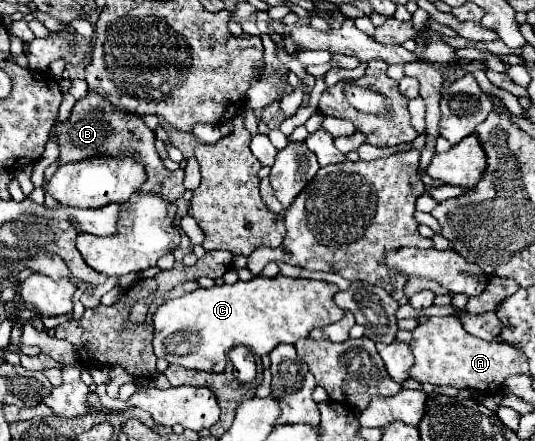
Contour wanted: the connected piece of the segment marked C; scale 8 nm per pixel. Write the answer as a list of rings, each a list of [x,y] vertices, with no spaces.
[[[284,275],[272,279],[254,277],[234,285],[196,289],[184,297],[164,301],[156,309],[152,317],[154,353],[174,365],[222,373],[228,365],[228,351],[238,345],[252,347],[254,353],[262,357],[280,343],[294,345],[306,339],[312,329],[342,319],[344,311],[332,301],[336,291],[336,285],[324,281],[290,279]]]

